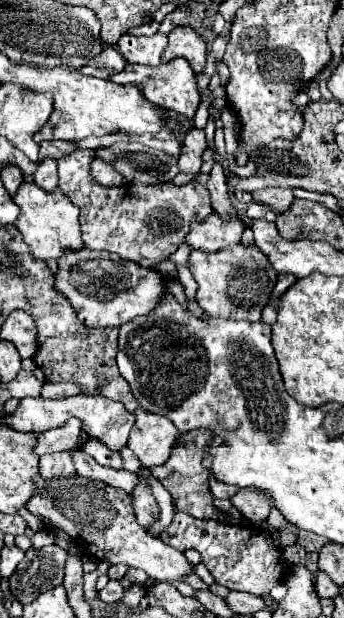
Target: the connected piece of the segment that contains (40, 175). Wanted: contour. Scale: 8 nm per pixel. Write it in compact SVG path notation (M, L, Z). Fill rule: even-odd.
M44 158L38 162L38 168L32 174L34 182L42 186L44 190L54 190L58 186L58 174L56 174L56 160Z

